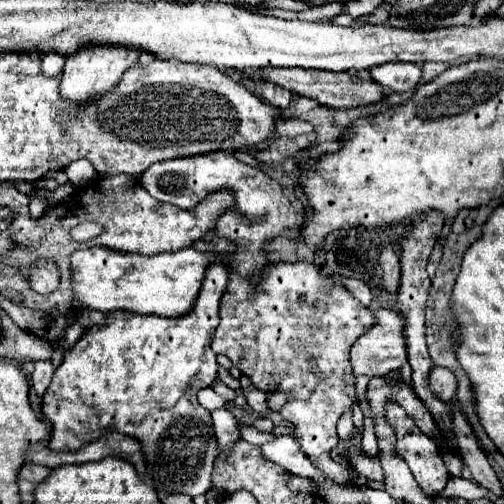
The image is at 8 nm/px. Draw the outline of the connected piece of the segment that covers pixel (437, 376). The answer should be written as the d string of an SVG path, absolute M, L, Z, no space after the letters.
M433 368L431 370L431 390L443 400L443 402L449 402L455 398L455 392L457 392L457 380L455 380L455 374L447 368Z

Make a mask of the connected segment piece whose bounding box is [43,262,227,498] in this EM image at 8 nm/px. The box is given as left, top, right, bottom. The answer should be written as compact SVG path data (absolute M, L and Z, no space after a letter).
M217 262L207 270L203 288L191 314L183 318L159 318L109 312L105 322L91 326L87 334L65 354L63 364L57 366L53 380L43 396L43 416L53 424L49 448L55 452L75 448L73 452L77 452L87 442L99 440L105 432L121 432L135 440L139 438L147 464L149 484L155 492L187 494L191 498L209 492L211 472L219 456L219 446L213 432L211 412L197 402L197 392L217 380L219 364L215 360L215 352L211 350L211 338L219 326L219 302L225 288L227 268Z

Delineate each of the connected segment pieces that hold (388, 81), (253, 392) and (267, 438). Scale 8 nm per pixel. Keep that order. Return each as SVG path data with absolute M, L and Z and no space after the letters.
M399 62L399 64L387 64L387 66L375 66L369 70L371 78L393 92L411 92L417 88L421 78L421 68L415 64Z
M241 376L239 382L241 382L241 392L243 392L245 398L247 398L247 404L249 404L257 414L267 416L267 414L271 412L269 406L267 406L267 394L261 392L261 390L257 390L255 386L251 386L251 380L249 380L247 376Z
M239 426L241 430L241 438L247 440L249 444L255 444L255 446L261 446L261 444L267 444L273 440L271 434L263 434L263 432L257 432L255 428L249 428L249 426Z

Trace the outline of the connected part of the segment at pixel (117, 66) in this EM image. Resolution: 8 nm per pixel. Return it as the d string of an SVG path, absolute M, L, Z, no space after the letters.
M91 44L83 46L75 54L67 56L63 76L61 76L61 94L65 100L71 102L85 102L93 94L105 94L107 90L113 90L113 86L119 84L119 78L123 72L135 64L139 58L139 52L125 50L121 46L109 46L109 44Z

